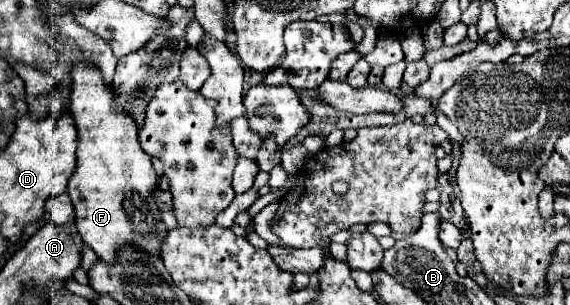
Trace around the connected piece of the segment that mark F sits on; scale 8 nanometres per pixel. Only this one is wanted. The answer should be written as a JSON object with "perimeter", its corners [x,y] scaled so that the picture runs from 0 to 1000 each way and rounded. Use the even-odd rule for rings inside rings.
{"perimeter":[[[135,200],[125,220],[121,292],[125,292],[125,377],[132,384],[132,410],[139,430],[139,482],[135,482],[135,554],[121,587],[118,633],[132,679],[132,744],[142,784],[181,856],[198,856],[205,810],[219,797],[233,797],[247,816],[258,816],[268,836],[282,836],[282,777],[289,777],[293,751],[282,731],[275,672],[261,646],[265,626],[275,613],[275,574],[261,508],[244,482],[237,397],[216,357],[205,351],[205,298],[202,285],[181,266],[181,239],[177,226],[170,226],[167,207]]]}

